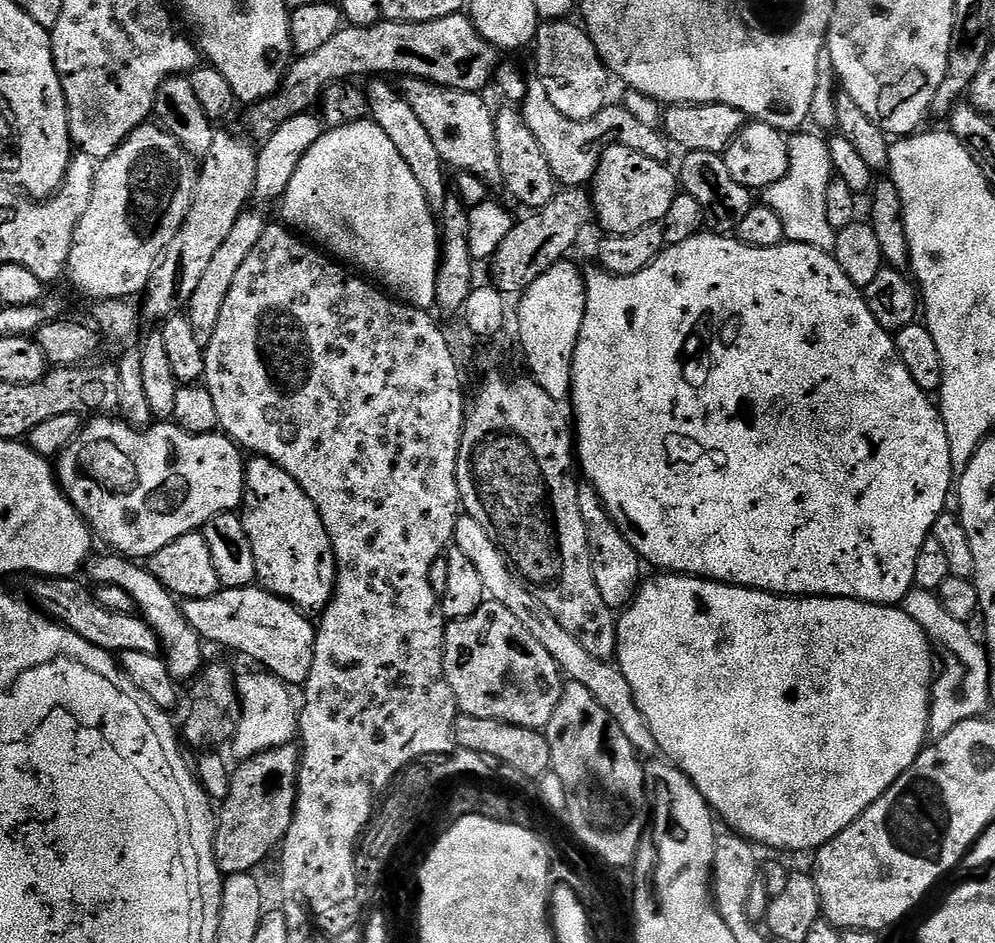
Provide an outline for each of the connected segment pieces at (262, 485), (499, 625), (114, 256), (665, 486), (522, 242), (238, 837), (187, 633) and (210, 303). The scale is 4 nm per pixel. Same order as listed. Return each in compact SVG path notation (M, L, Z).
M253 455L244 465L244 502L242 519L246 538L250 538L250 550L254 550L254 566L256 580L266 591L289 600L292 605L305 614L319 614L332 601L332 592L336 589L336 559L330 538L326 534L326 526L322 526L322 518L310 502L310 498L274 462L265 456Z
M488 600L461 620L453 620L444 629L444 680L452 691L455 707L463 715L474 718L490 718L523 728L547 729L550 718L560 701L562 673L560 667L550 658L542 642L530 635L530 630L498 602Z
M156 122L138 126L138 130L131 132L110 158L99 161L90 206L74 230L67 275L72 275L73 282L96 302L139 297L170 242L174 242L174 234L182 230L190 202L194 202L199 177L197 161L182 147L178 138L168 133L167 128Z
M705 230L694 238L686 238L686 242L670 244L661 252L660 257L646 270L638 270L638 274L629 276L612 276L606 271L595 270L587 273L585 284L585 317L577 336L577 346L573 352L572 380L570 403L574 413L574 452L578 457L578 468L590 487L596 491L600 501L610 518L618 526L634 546L645 565L653 564L656 570L668 574L682 576L700 576L704 580L717 580L719 584L736 584L739 588L757 588L760 592L770 592L777 596L841 596L847 600L865 600L867 604L883 604L896 606L914 587L914 562L918 562L918 550L922 550L922 542L932 535L934 522L949 507L948 491L954 488L954 473L950 462L950 438L946 438L946 426L940 417L940 409L929 393L919 388L918 383L910 376L910 371L903 364L903 358L896 348L893 333L887 332L870 314L870 306L864 300L864 293L857 288L846 274L842 274L842 266L838 266L835 255L831 251L805 244L785 242L769 248L746 246L741 240L731 235L717 235Z
M583 187L564 188L557 191L556 197L546 206L525 216L528 216L525 220L517 219L513 223L510 234L506 234L502 246L498 246L490 261L491 283L505 294L527 291L540 275L569 255L567 252L575 246L582 230L593 221L591 193Z
M291 742L236 765L230 778L230 790L218 808L216 837L212 843L216 865L224 877L243 872L255 873L256 867L284 843L296 805L300 750Z
M119 554L107 555L100 557L97 555L91 561L93 581L96 584L122 586L122 590L126 590L126 594L134 598L136 612L152 627L154 634L160 639L160 646L172 677L177 682L191 681L206 663L206 657L204 657L206 644L194 628L186 622L181 601L173 596L170 590L166 590L166 586L162 586L162 582L158 582L158 578L154 578L154 574L148 571L147 567Z
M245 210L238 218L238 222L234 222L229 236L222 242L222 247L214 253L214 262L210 262L206 275L198 281L198 290L194 290L194 298L190 298L188 303L186 315L190 326L194 326L194 334L198 342L202 345L208 345L214 334L214 326L218 326L218 314L222 314L226 294L230 294L230 286L234 286L234 274L238 274L242 262L250 258L250 250L258 246L258 238L262 238L264 233L266 219L264 220L262 213L252 211Z

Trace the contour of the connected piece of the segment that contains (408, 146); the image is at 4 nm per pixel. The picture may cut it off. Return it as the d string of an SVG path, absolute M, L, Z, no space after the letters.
M376 78L369 83L372 85L367 85L366 95L370 119L378 126L382 126L382 130L386 130L386 138L394 142L398 154L402 154L406 166L410 166L410 171L414 173L418 186L422 186L422 194L426 194L426 202L432 208L433 213L439 214L444 209L446 198L450 195L450 180L449 177L448 180L444 177L445 162L438 154L438 149L435 148L434 141L430 139L430 134L426 134L426 126L418 122L418 114L414 114L403 91L398 90L397 85L395 88L386 81L387 79L384 78Z

